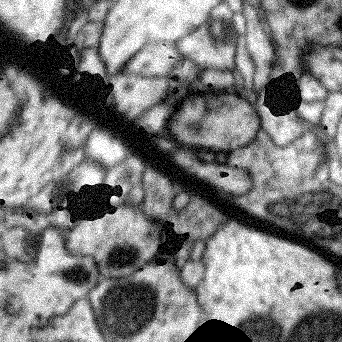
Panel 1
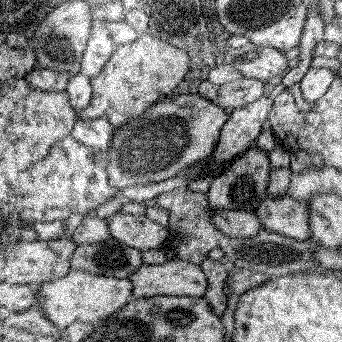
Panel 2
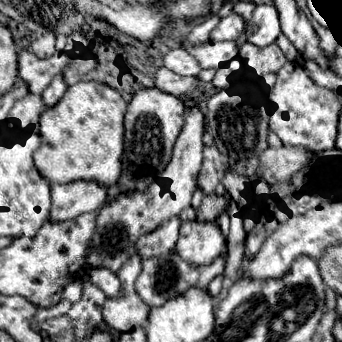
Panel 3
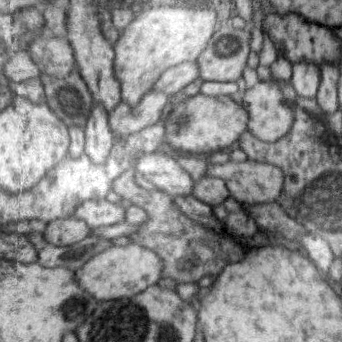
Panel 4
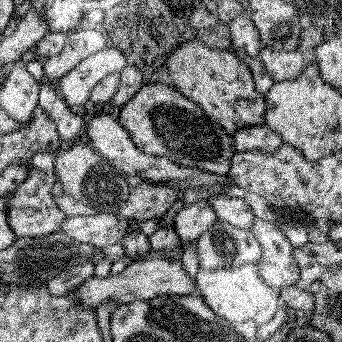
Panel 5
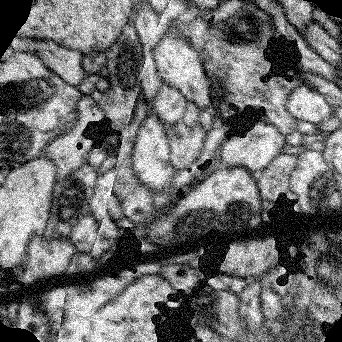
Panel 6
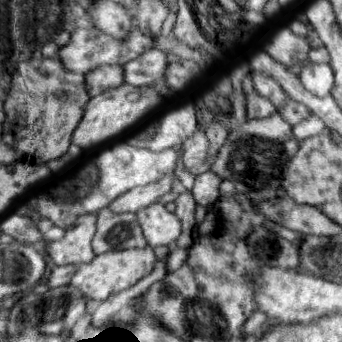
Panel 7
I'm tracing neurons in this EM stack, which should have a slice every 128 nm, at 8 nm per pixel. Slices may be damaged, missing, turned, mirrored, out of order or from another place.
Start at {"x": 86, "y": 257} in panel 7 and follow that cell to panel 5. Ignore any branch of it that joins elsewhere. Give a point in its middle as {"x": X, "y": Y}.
{"x": 277, "y": 268}

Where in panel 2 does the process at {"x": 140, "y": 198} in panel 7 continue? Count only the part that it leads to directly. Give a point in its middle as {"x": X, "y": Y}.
{"x": 93, "y": 230}

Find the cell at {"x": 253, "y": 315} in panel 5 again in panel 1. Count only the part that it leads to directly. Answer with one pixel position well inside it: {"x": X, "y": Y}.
{"x": 19, "y": 302}

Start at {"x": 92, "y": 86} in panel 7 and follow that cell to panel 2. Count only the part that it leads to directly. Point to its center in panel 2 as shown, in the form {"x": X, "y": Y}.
{"x": 43, "y": 79}

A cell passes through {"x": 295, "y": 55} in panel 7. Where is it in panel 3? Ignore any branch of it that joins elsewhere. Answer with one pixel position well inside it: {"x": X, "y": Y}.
{"x": 232, "y": 28}

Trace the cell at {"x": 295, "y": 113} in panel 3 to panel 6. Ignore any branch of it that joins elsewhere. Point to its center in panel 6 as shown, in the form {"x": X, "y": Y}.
{"x": 168, "y": 106}

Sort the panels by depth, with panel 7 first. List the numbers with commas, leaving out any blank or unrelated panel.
7, 3, 5, 2, 6, 4, 1

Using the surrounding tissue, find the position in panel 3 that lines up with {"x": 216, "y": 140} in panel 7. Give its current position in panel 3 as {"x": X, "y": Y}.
{"x": 207, "y": 112}

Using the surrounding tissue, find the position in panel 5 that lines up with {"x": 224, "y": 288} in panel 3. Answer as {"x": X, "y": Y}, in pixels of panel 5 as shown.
{"x": 174, "y": 281}

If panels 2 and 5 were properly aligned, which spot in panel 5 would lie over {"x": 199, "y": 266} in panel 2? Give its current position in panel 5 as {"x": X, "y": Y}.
{"x": 145, "y": 262}

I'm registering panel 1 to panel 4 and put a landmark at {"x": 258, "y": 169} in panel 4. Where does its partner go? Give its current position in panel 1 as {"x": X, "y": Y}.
{"x": 254, "y": 174}

